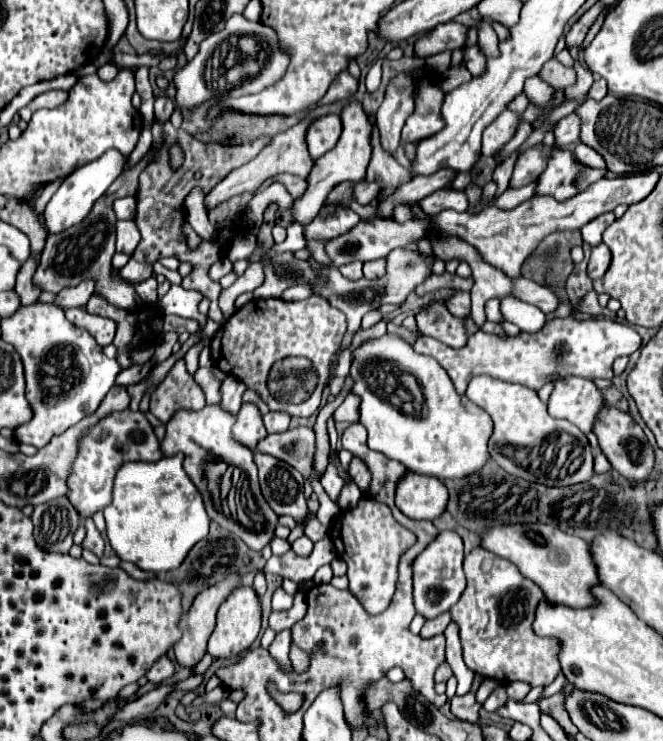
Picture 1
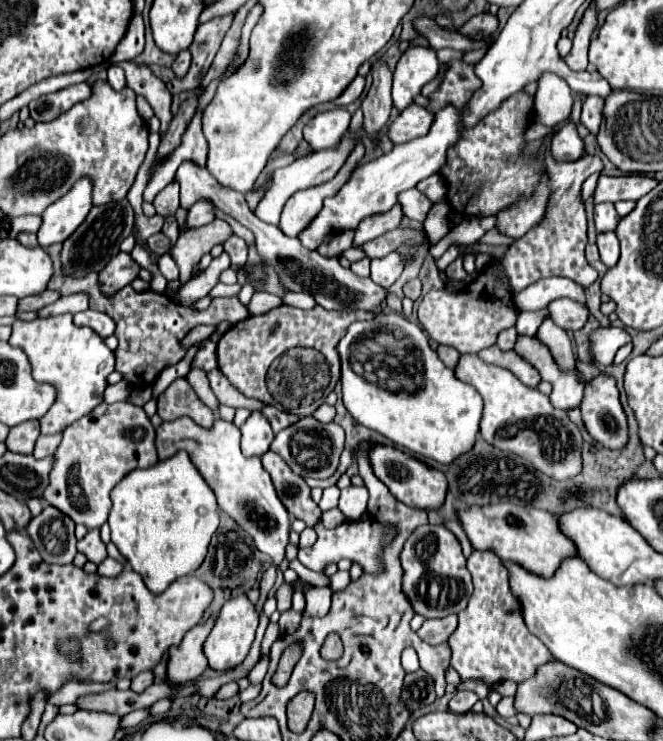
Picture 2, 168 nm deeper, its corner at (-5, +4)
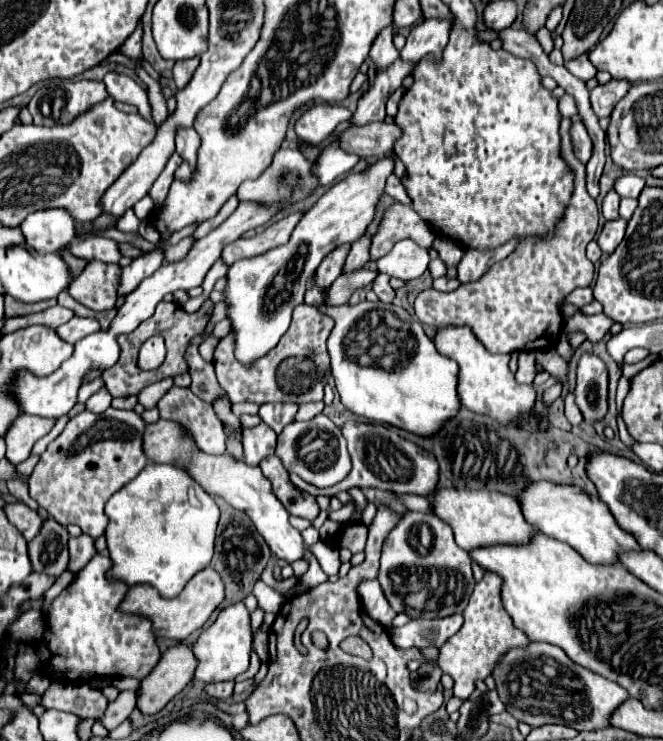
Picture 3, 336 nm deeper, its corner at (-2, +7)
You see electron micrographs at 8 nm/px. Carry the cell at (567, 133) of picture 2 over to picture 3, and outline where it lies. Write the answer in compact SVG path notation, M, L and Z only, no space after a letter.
M580 121L572 125L570 133L572 133L572 143L574 143L574 155L586 165L586 161L592 157L592 139Z

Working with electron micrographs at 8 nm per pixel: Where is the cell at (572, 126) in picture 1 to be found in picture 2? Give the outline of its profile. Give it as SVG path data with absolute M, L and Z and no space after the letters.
M587 96L583 102L583 110L581 110L581 124L591 132L597 134L599 124L601 124L601 108L603 108L603 98L599 96Z

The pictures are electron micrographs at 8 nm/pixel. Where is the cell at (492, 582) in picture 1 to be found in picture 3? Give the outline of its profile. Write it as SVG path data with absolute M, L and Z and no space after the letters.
M484 573L484 579L476 585L468 607L464 609L464 625L456 635L452 635L442 647L438 657L438 667L454 679L454 697L468 699L474 691L474 681L486 679L496 661L512 647L526 647L528 637L512 625L510 615L504 611L500 601L502 579L494 573Z

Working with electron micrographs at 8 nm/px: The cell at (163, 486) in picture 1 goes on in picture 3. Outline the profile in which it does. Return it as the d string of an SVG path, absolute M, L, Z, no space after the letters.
M150 463L142 469L142 473L124 485L118 493L110 497L106 503L106 543L112 559L112 569L108 571L108 579L122 581L128 587L136 583L152 585L162 597L176 597L192 575L202 571L212 555L214 555L214 539L218 525L218 505L214 497L210 497L182 467L176 465L156 465Z

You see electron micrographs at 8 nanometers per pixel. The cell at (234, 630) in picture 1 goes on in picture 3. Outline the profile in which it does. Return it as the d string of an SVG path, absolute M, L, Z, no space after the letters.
M238 603L230 605L220 611L218 619L200 633L196 643L192 645L192 651L196 655L196 673L194 679L202 683L214 683L214 681L230 681L236 675L244 673L248 669L248 657L252 647L252 635L250 635L250 613L248 609Z

